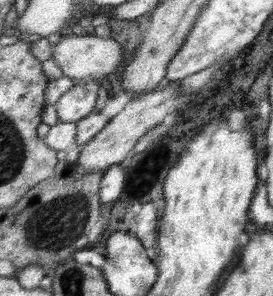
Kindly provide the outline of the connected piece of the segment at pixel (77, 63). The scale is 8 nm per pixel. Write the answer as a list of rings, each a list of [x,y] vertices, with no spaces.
[[[70,30],[67,33],[53,39],[53,59],[63,70],[63,76],[71,79],[97,78],[106,74],[112,74],[120,64],[126,62],[122,57],[120,43],[110,37],[98,37],[78,30]]]

